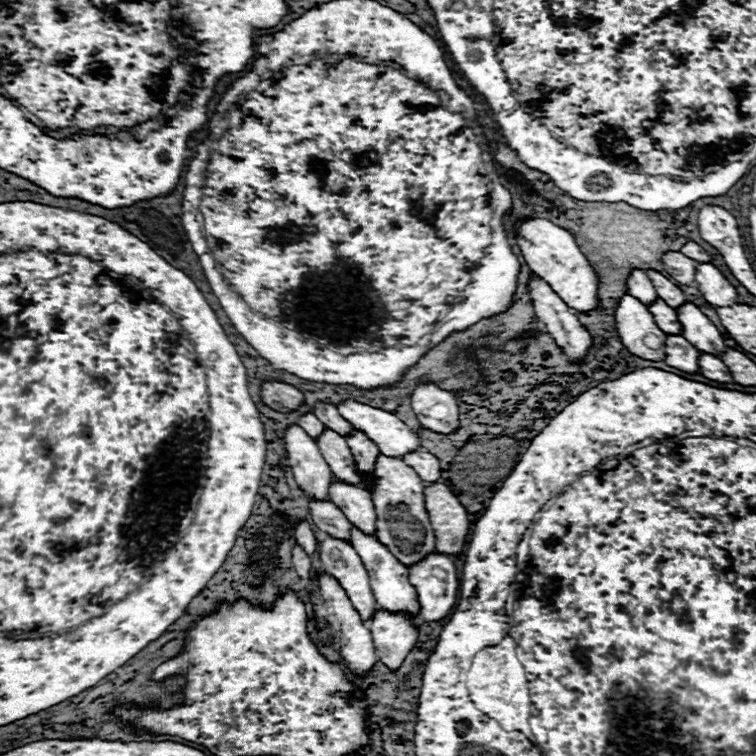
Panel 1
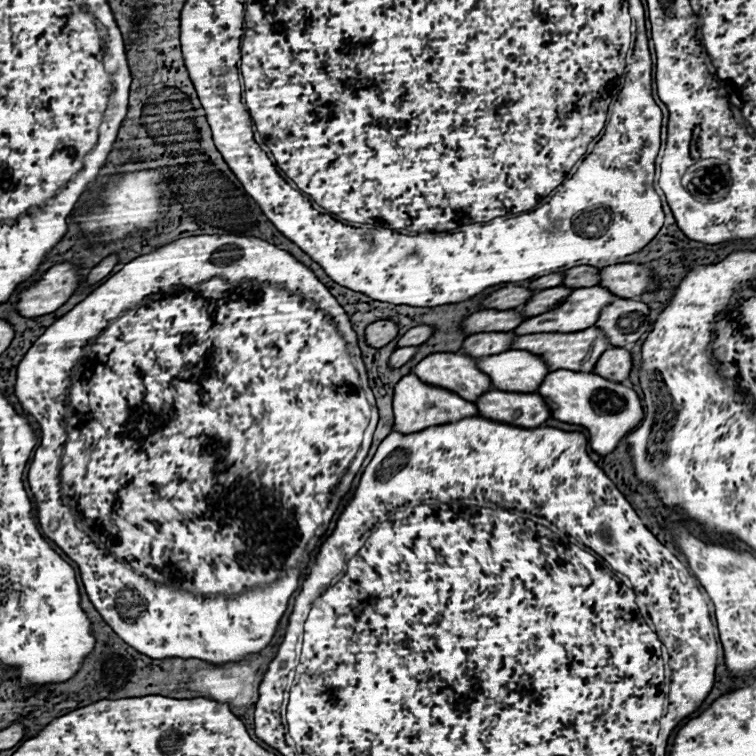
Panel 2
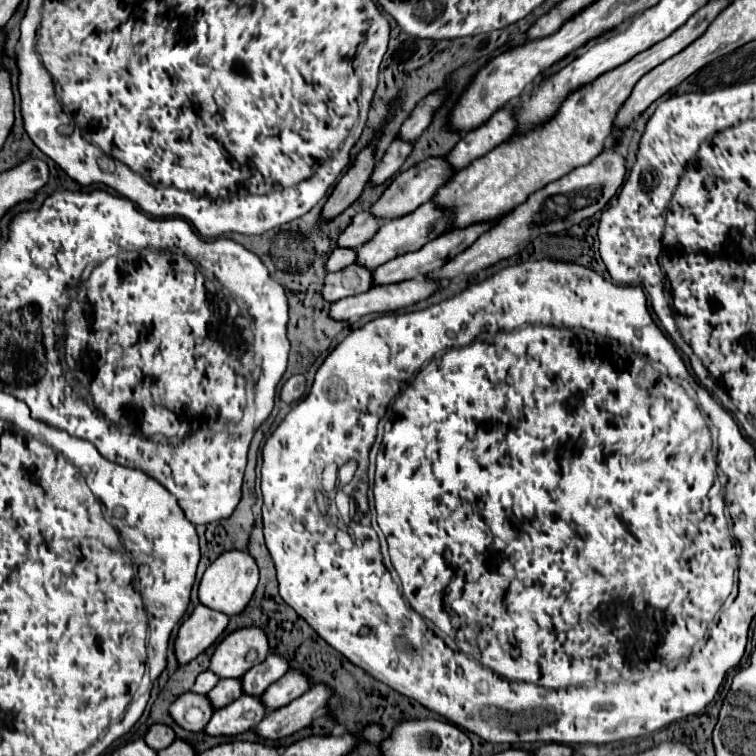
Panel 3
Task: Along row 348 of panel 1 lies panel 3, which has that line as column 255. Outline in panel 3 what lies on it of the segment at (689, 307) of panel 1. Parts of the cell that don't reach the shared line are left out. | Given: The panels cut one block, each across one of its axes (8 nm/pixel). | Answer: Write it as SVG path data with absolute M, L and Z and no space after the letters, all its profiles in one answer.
M238 698L236 702L214 710L204 734L208 736L238 736L246 730L252 730L266 710L260 706L260 698Z

